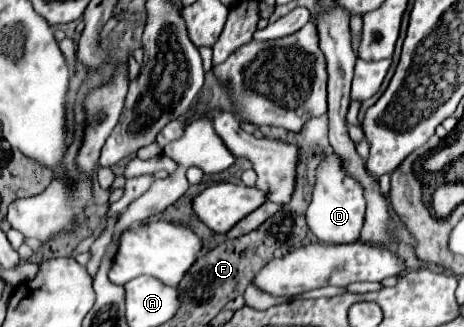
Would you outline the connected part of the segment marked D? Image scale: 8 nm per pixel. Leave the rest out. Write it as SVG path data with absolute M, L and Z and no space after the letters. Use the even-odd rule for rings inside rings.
M327 154L315 172L315 188L311 194L311 202L307 206L307 226L315 234L317 240L325 244L351 244L359 238L361 226L365 220L365 196L361 184L347 176L345 168L341 166L339 156Z

